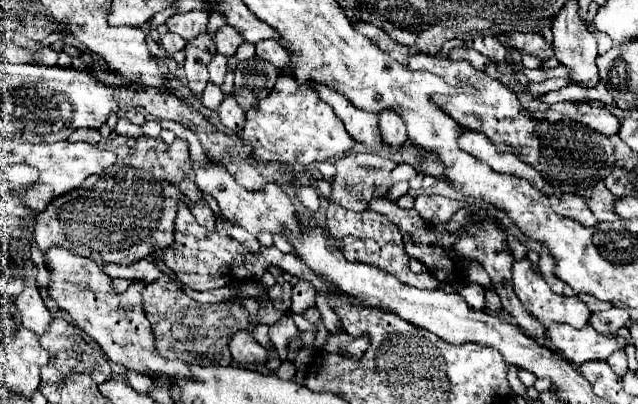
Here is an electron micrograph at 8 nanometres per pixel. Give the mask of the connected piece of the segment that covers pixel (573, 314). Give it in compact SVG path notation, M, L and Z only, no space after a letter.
M529 260L515 262L515 264L513 264L513 284L515 284L515 294L517 294L517 298L521 300L523 308L543 324L545 332L547 332L547 328L549 328L553 322L571 324L573 328L581 328L581 326L589 324L591 312L587 310L587 306L585 306L581 300L577 300L577 298L567 298L567 296L561 296L561 294L551 292L549 286L547 286L547 282L541 278L541 272L535 272L535 270L531 268L531 262L529 262Z

